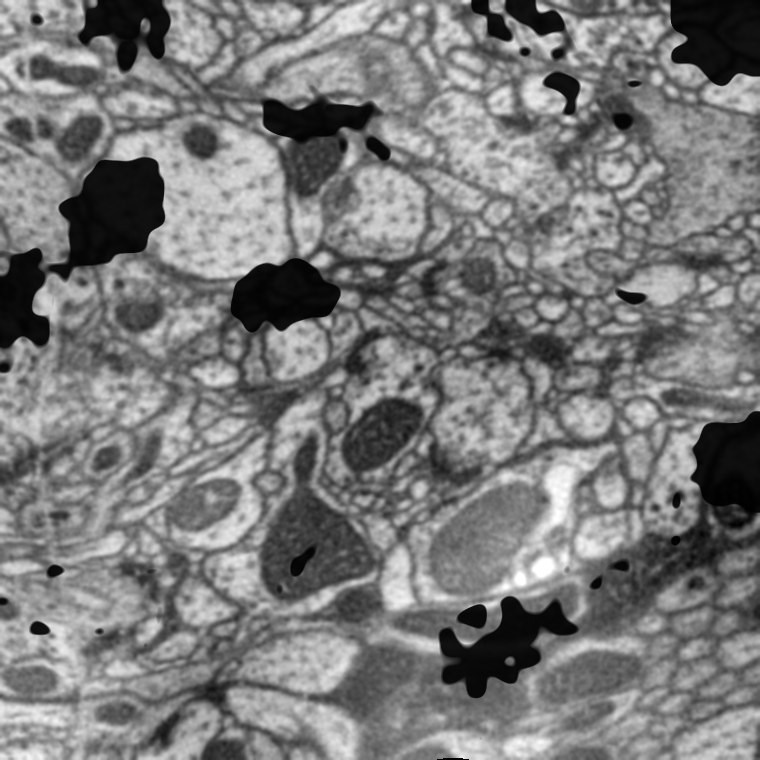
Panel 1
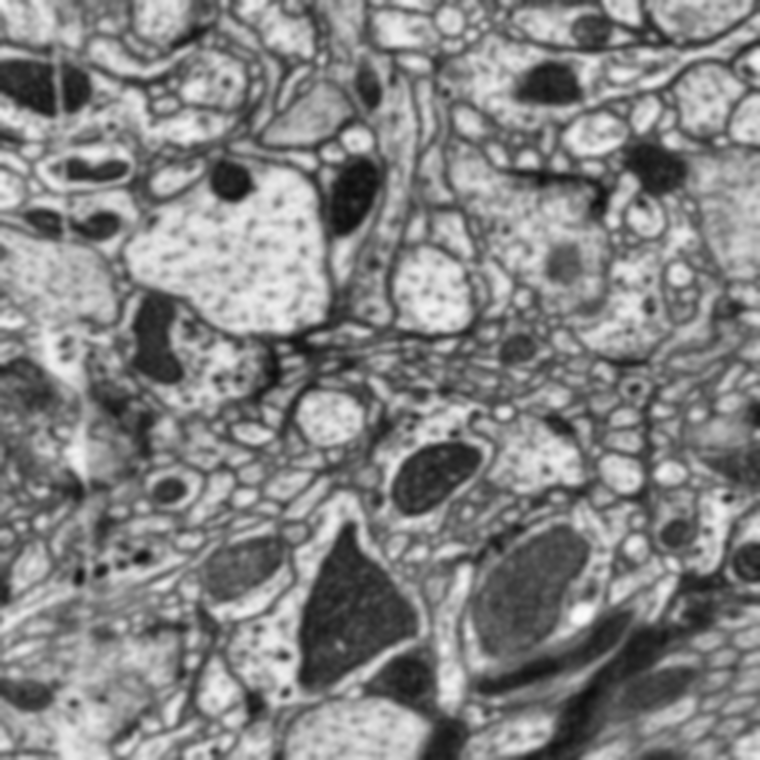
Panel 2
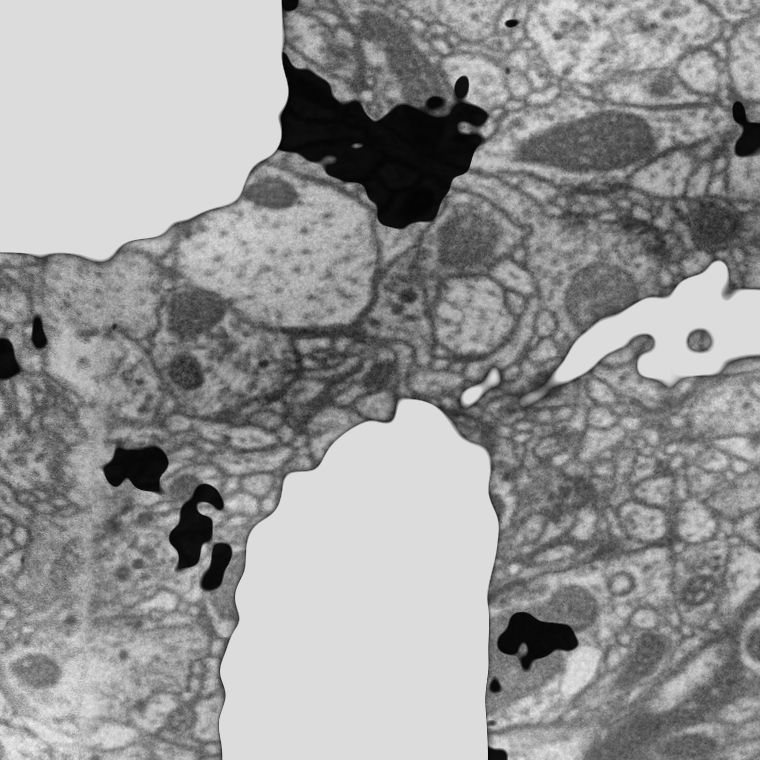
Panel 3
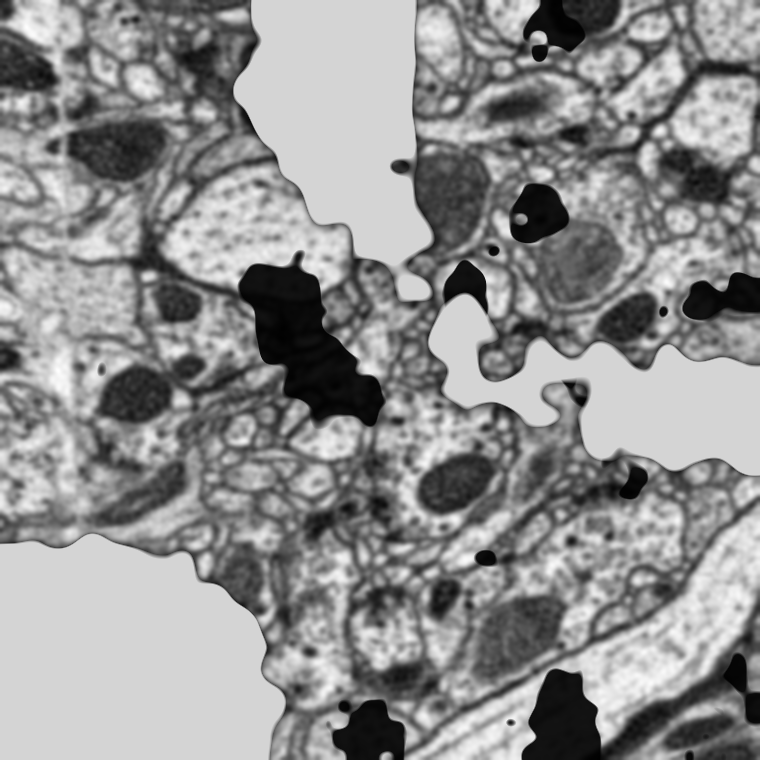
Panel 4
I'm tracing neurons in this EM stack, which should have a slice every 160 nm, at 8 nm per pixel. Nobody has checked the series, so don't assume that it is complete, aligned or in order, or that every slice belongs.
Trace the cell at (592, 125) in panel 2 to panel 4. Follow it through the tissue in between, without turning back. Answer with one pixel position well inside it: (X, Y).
(649, 96)

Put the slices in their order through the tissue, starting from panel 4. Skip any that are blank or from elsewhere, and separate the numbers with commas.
4, 3, 2, 1

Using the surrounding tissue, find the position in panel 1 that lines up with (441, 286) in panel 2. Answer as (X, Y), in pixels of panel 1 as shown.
(412, 210)

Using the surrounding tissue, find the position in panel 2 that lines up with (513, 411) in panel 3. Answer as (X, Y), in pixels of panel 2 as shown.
(495, 374)

